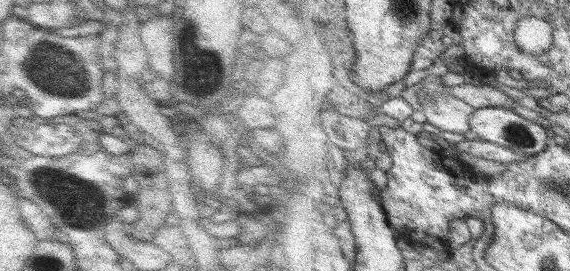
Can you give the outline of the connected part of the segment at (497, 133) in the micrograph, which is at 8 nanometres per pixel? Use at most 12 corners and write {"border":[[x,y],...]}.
{"border":[[511,108],[477,109],[481,140],[524,155],[552,143],[547,128]]}

